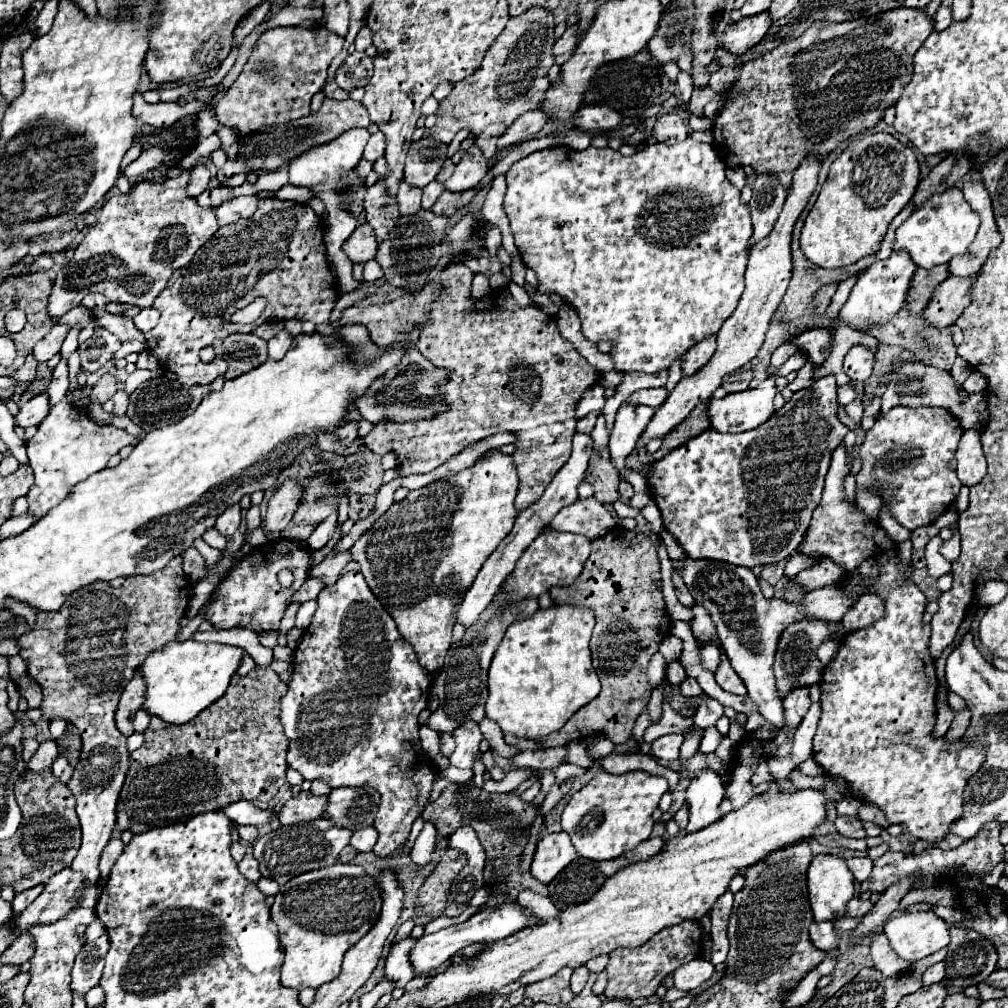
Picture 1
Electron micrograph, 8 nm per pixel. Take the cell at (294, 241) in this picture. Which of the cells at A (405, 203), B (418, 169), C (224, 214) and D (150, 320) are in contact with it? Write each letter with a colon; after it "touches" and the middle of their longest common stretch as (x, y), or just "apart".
A: apart
B: apart
C: touches (244, 217)
D: touches (158, 319)

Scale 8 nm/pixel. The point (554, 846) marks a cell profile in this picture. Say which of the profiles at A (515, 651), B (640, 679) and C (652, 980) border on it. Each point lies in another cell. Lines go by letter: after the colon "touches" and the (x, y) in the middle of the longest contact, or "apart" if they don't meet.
A: apart
B: apart
C: apart

